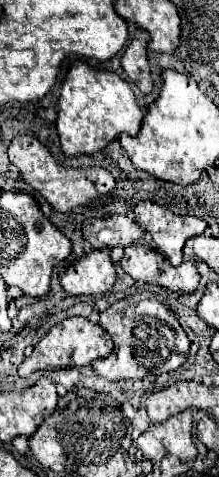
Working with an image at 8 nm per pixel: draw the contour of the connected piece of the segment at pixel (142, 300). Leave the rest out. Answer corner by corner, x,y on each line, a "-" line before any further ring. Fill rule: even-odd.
138,292
118,300
108,310
100,312
100,324
114,340
112,354
94,362
94,372
104,378
144,378
148,374
172,372
186,362
190,340
168,302
158,294

